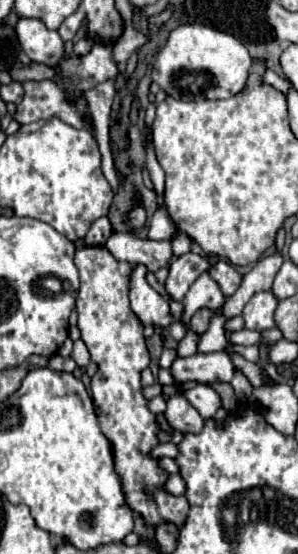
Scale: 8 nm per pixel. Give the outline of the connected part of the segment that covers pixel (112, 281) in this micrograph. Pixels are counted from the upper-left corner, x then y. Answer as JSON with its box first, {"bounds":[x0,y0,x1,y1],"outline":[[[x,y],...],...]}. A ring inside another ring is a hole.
{"bounds":[75,246,189,526],"outline":[[[101,246],[77,250],[75,266],[81,276],[81,288],[75,304],[79,312],[79,330],[89,348],[91,360],[99,366],[95,378],[91,378],[91,394],[103,434],[113,446],[115,470],[123,478],[127,506],[151,524],[157,524],[159,520],[173,520],[181,526],[189,504],[185,496],[175,498],[161,490],[167,474],[157,466],[157,460],[147,456],[157,444],[159,428],[155,424],[155,414],[147,408],[147,398],[141,394],[141,370],[149,366],[149,352],[143,336],[143,324],[129,308],[129,276],[135,266],[115,260],[111,252]],[[143,488],[149,488],[149,494],[145,494]]]}

